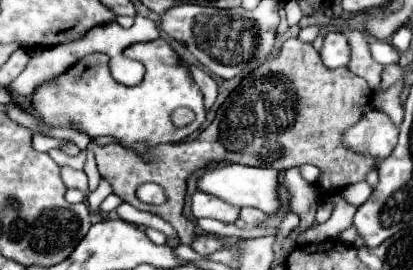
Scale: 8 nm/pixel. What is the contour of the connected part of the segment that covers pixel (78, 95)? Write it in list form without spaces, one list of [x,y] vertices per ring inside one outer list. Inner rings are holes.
[[[156,39],[156,41],[148,41],[148,43],[134,43],[134,45],[124,49],[124,55],[130,57],[130,59],[140,61],[146,67],[146,75],[144,75],[140,85],[136,85],[136,87],[120,85],[110,75],[108,55],[90,53],[90,55],[78,59],[66,73],[62,73],[54,81],[42,83],[32,95],[32,107],[34,107],[36,115],[40,117],[40,121],[44,121],[46,125],[52,125],[52,127],[56,127],[56,125],[58,127],[76,127],[80,133],[86,133],[88,137],[114,137],[114,139],[120,141],[122,147],[134,151],[142,159],[150,159],[148,153],[150,153],[152,147],[160,145],[160,143],[182,141],[184,137],[188,137],[194,131],[198,131],[202,127],[204,119],[206,119],[206,107],[204,107],[204,99],[202,99],[202,93],[200,93],[198,85],[190,77],[190,71],[180,63],[180,59],[176,57],[176,51],[164,39]],[[176,107],[194,109],[194,113],[196,113],[194,123],[181,128],[174,127],[172,121],[170,121],[170,113]]]

